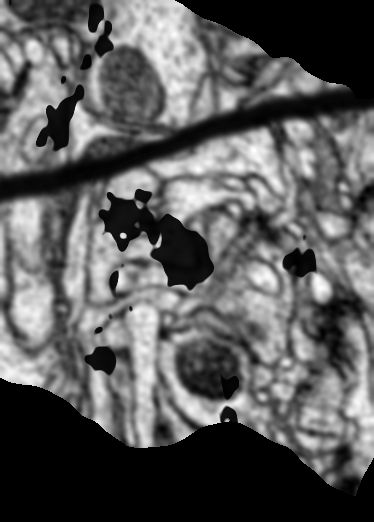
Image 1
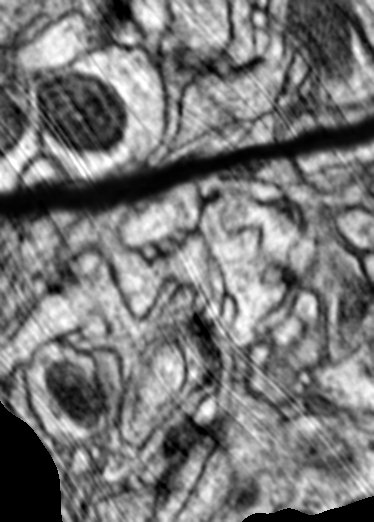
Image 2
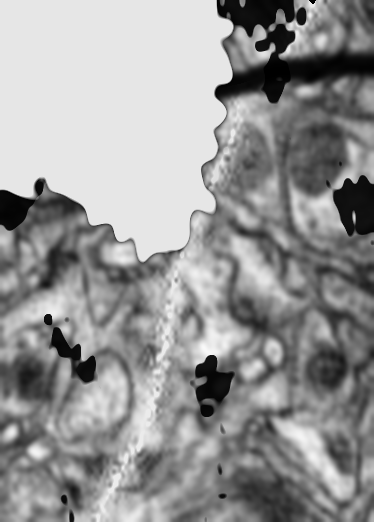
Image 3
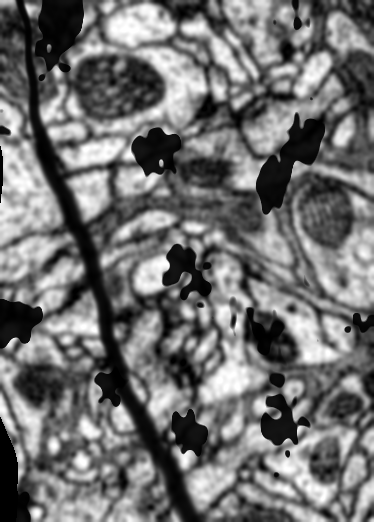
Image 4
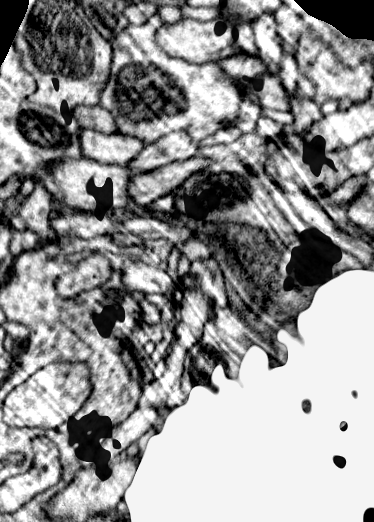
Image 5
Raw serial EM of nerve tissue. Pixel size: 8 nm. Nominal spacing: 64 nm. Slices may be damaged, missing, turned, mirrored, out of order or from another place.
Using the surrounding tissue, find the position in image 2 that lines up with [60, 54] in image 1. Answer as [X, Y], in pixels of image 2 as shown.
[288, 79]

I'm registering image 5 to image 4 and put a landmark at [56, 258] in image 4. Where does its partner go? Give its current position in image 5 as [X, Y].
[0, 225]

